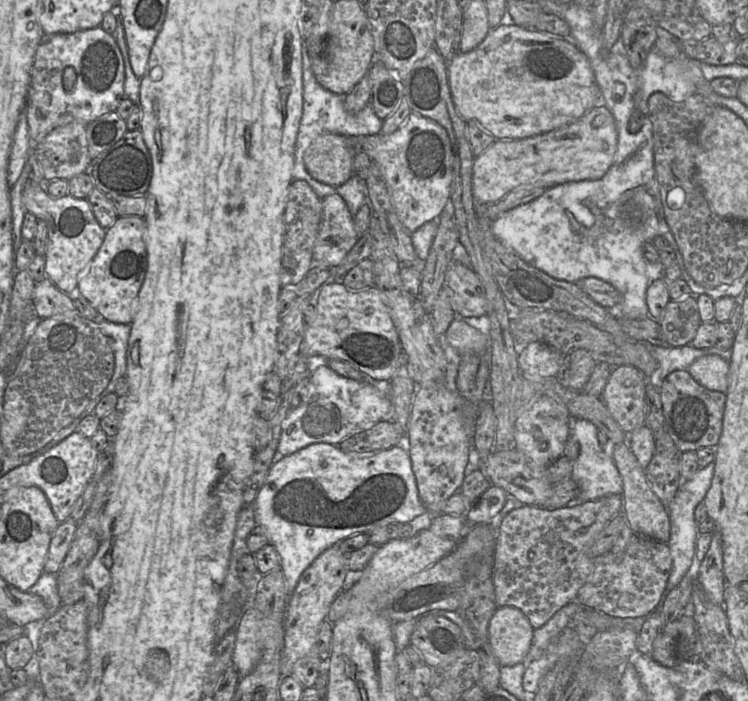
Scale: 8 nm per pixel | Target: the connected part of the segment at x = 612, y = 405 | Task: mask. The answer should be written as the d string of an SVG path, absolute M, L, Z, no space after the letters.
M618 365L611 369L600 395L610 415L626 434L645 424L646 380L637 368Z

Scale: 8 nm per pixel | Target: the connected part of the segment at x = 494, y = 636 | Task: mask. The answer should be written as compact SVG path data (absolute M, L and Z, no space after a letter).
M503 606L496 609L489 621L488 638L500 666L523 662L531 647L534 630L518 608Z

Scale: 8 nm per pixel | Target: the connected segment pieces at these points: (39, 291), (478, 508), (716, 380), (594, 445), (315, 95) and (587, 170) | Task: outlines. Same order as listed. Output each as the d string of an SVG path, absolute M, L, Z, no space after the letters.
M48 277L36 282L31 302L40 319L79 314L71 295L60 290Z
M491 485L463 516L468 524L491 524L491 519L502 510L507 497L508 493L503 488Z
M712 354L696 359L687 370L705 388L726 393L729 369L729 361Z
M572 419L570 423L570 438L577 442L579 454L571 459L572 470L570 478L577 484L578 493L574 503L597 500L612 494L622 494L622 478L616 468L612 456L600 445L597 427L585 419Z
M303 40L302 48L302 81L303 81L303 111L295 147L295 165L293 179L305 180L320 199L334 194L336 188L314 179L307 171L304 163L304 153L312 141L320 135L339 134L344 136L371 136L381 132L383 121L377 117L372 106L368 103L357 113L349 113L344 106L343 96L332 93L323 88L316 80L310 55Z
M600 102L580 119L560 128L522 139L496 140L474 158L473 197L480 205L490 205L519 186L551 188L570 181L600 179L613 164L617 146L615 119L604 102Z

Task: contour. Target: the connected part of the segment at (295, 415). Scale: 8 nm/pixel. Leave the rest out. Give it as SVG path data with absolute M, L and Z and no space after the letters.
M317 362L309 373L308 387L300 405L291 408L282 422L282 432L278 443L278 455L291 455L315 443L339 445L343 440L370 429L381 421L393 421L394 407L390 399L388 385L377 382L361 382L341 376L325 363Z

